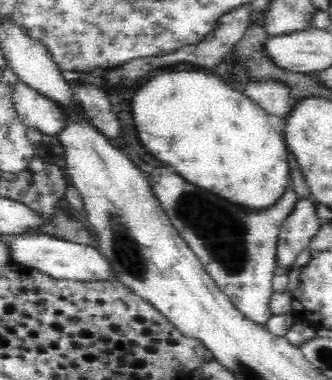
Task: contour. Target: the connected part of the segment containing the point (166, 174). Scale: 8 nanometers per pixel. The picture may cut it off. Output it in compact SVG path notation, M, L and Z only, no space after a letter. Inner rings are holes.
M155 169L153 175L149 174L149 185L172 227L194 251L221 293L229 296L233 306L250 322L265 326L274 315L269 301L275 292L272 280L279 275L276 251L280 229L300 200L297 192L289 186L285 199L277 207L269 207L269 211L241 211L241 207L233 207L233 202L217 199L217 195L185 181L169 169Z

